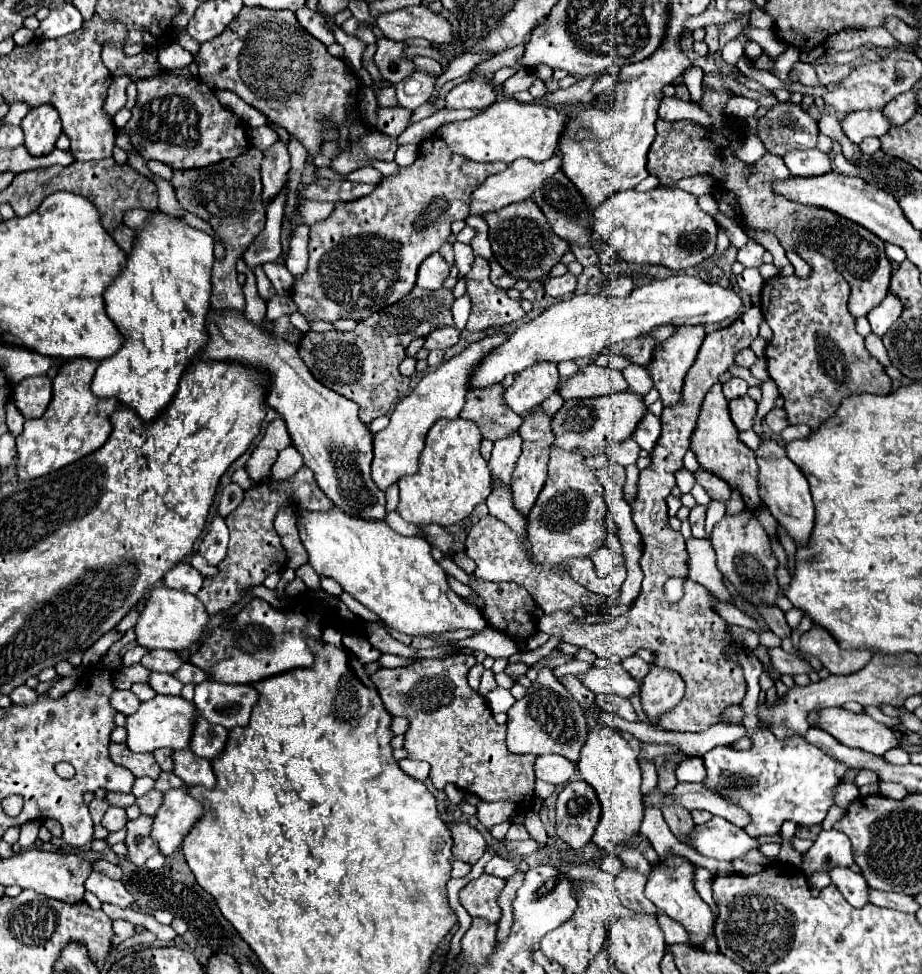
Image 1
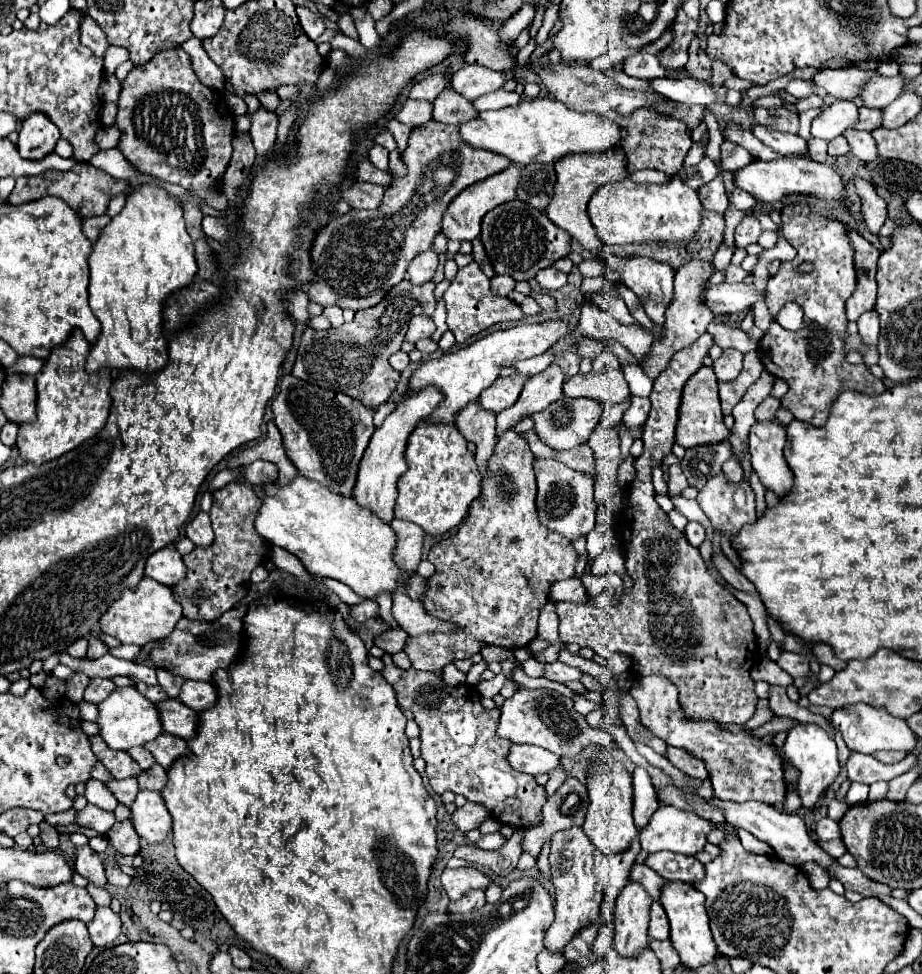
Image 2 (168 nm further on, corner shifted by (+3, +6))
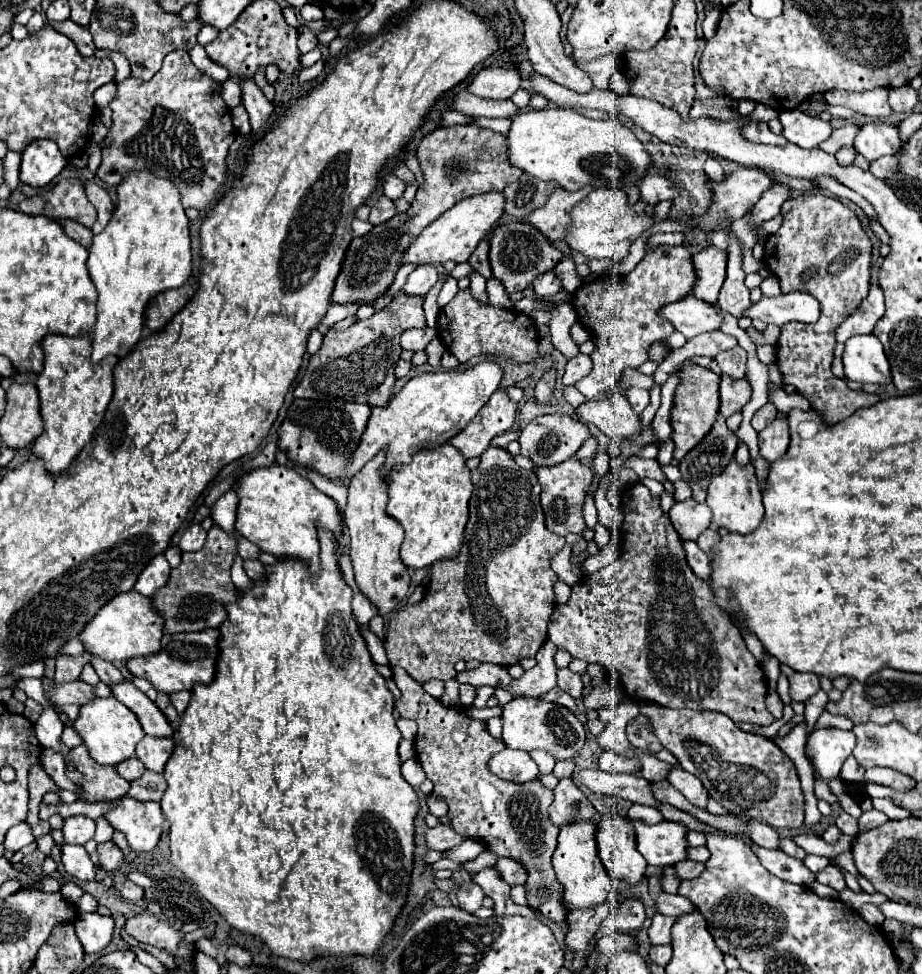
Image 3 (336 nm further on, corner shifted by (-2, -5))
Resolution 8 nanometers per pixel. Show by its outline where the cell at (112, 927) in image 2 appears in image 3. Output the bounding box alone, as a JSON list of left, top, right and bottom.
[74,913,114,953]

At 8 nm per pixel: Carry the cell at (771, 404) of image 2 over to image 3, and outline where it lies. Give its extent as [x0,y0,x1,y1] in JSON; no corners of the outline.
[752,403,778,431]

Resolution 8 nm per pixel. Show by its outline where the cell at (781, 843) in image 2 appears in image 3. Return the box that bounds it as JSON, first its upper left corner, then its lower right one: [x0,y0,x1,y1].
[778,837,804,859]

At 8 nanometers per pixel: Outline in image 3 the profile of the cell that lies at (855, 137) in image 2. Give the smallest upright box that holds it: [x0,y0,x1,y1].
[870,155,896,179]

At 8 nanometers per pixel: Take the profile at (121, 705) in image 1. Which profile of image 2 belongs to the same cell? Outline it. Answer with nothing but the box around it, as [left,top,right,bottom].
[83,678,113,704]

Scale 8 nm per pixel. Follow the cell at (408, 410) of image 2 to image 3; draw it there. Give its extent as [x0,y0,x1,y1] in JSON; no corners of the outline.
[344,447,410,615]

